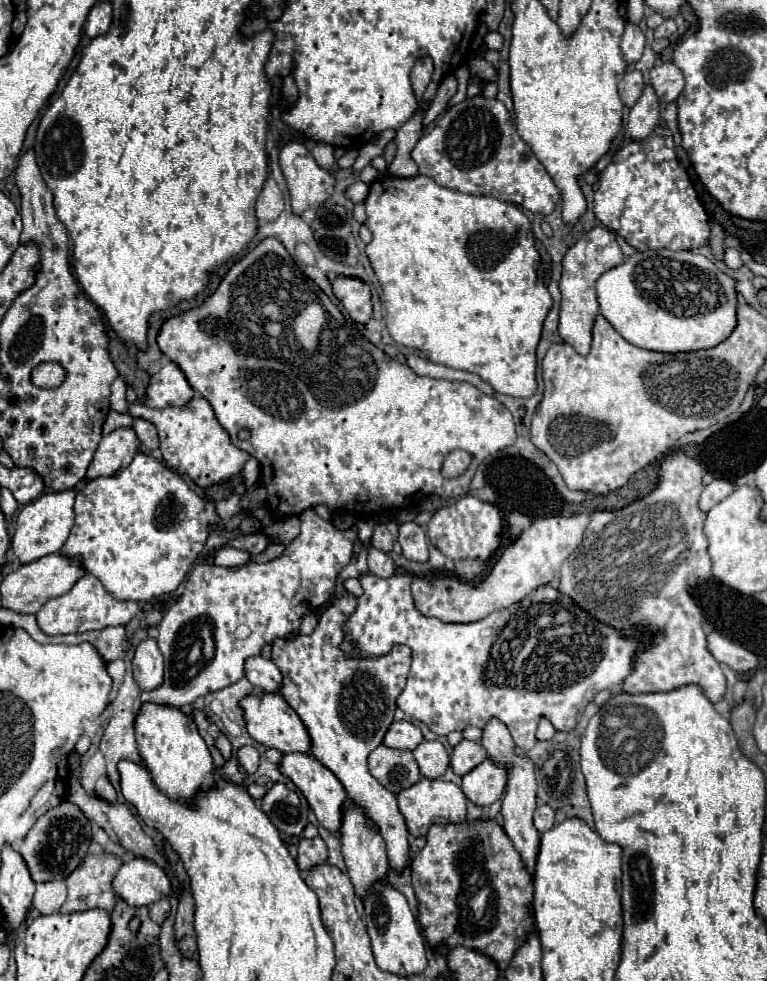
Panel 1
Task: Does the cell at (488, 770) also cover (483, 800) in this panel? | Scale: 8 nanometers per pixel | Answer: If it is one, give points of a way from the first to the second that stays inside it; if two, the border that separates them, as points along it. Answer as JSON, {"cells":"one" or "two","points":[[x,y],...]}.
{"cells":"one","points":[[485,783]]}

